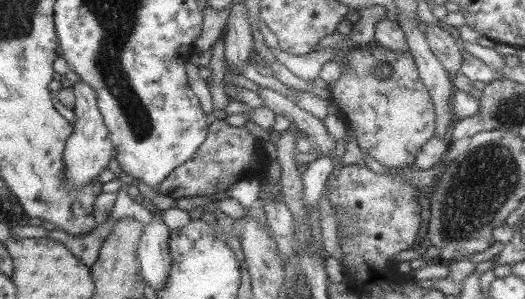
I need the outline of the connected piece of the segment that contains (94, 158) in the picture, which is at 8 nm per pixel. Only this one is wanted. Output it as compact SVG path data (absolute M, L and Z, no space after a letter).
M83 81L73 84L71 88L76 98L74 112L75 124L73 124L73 134L69 136L66 147L63 151L64 178L70 186L74 188L83 188L87 186L94 178L96 179L101 172L104 172L114 156L113 144L110 140L109 130L107 130L103 116L96 104L96 93Z

